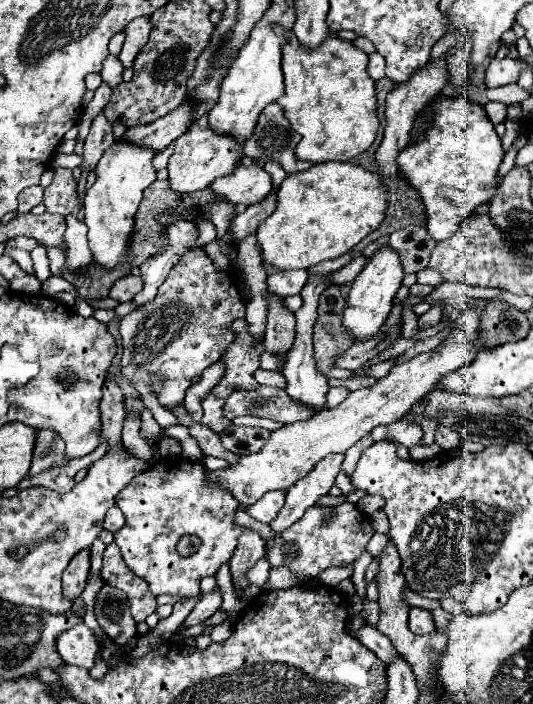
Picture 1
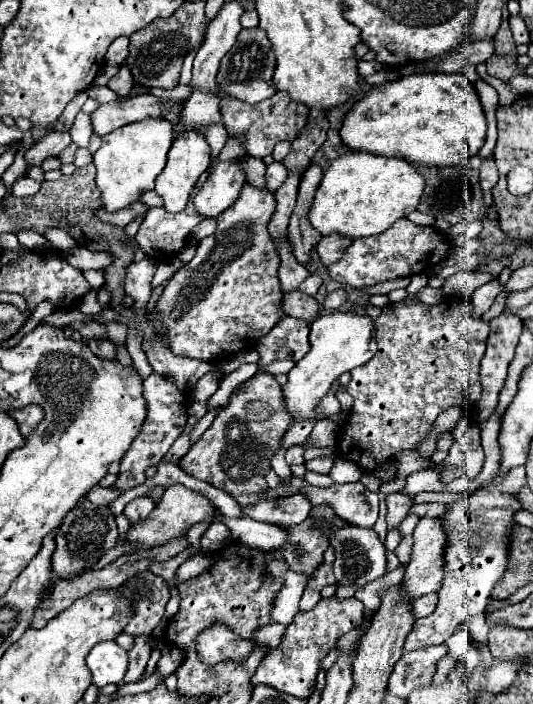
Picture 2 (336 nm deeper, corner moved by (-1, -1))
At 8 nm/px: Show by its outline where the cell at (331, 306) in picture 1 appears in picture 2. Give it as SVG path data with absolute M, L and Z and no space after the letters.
M295 289L291 293L285 293L283 303L281 303L281 309L285 311L285 315L299 317L299 319L305 319L309 323L313 319L317 319L317 315L319 315L319 305L317 305L315 297L305 295L299 289Z

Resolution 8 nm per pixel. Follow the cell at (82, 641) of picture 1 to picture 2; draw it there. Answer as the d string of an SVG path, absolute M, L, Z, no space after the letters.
M115 641L97 643L87 655L87 665L93 673L93 685L105 687L109 683L121 683L127 673L127 651L121 649Z

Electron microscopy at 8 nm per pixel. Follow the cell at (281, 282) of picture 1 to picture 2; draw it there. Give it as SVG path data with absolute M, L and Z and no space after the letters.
M309 275L301 285L299 285L299 289L303 291L303 293L307 293L307 295L315 295L317 291L319 291L319 287L321 287L321 277L319 275Z

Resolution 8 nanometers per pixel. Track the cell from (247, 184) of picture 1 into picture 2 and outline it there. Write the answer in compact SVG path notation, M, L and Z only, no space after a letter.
M273 161L273 163L267 167L265 177L267 177L267 185L269 185L269 189L275 193L275 191L283 185L283 181L287 179L287 169L285 169L283 163Z

